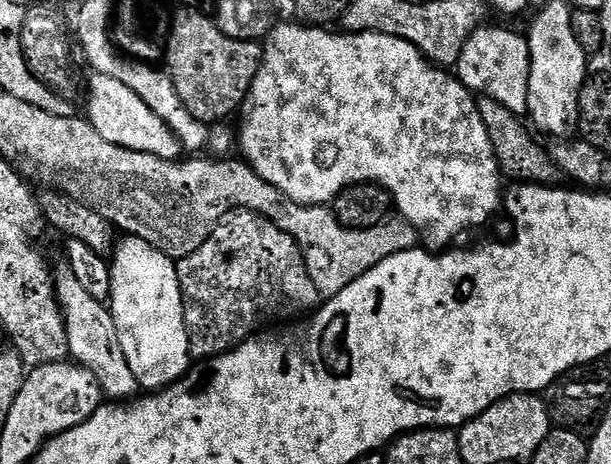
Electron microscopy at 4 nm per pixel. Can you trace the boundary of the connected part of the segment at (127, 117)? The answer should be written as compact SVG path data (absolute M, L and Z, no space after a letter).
M104 74L95 76L89 84L87 119L103 139L120 148L143 154L155 154L164 160L176 161L182 155L183 147L176 134L156 112L147 106L147 102L143 102L143 98L135 90L129 89L116 78Z

